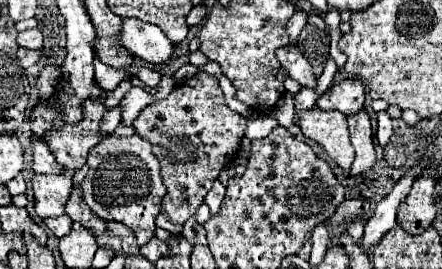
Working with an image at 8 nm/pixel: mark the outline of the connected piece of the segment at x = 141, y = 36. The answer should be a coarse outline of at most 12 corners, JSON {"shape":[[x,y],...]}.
{"shape":[[121,19],[119,41],[153,65],[165,63],[173,43],[157,25]]}

